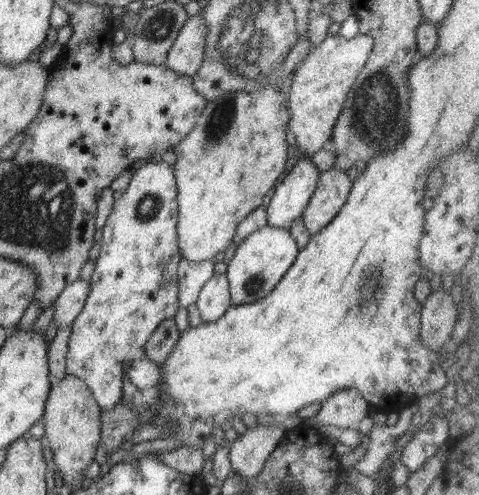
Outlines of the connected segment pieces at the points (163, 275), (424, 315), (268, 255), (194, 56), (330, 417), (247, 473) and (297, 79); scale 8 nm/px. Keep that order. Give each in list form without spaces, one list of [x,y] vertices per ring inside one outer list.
[[[164,161],[148,162],[133,171],[128,188],[120,199],[114,201],[111,214],[102,228],[102,246],[96,259],[96,270],[88,281],[90,292],[81,313],[70,326],[66,353],[67,373],[86,382],[101,410],[110,410],[121,402],[122,362],[146,357],[146,341],[160,322],[172,319],[179,308],[178,264],[182,256],[177,243],[177,214],[177,184],[172,166]]]
[[[442,286],[431,292],[421,307],[421,341],[426,348],[438,352],[450,339],[459,318],[450,291]]]
[[[263,226],[251,232],[242,240],[228,265],[227,281],[231,294],[231,304],[241,305],[264,298],[277,284],[298,256],[299,246],[288,229]]]
[[[202,13],[192,16],[180,30],[179,35],[173,42],[170,52],[168,52],[168,59],[166,66],[168,70],[172,70],[182,76],[193,77],[196,71],[200,69],[202,58],[204,57],[204,46],[206,42],[206,22],[202,20]]]
[[[356,389],[335,390],[321,402],[318,413],[308,421],[318,428],[323,425],[338,428],[356,427],[365,416],[369,416],[369,406]]]
[[[259,424],[258,427],[247,428],[244,433],[238,434],[229,446],[232,469],[244,479],[258,478],[266,459],[278,446],[285,431],[281,424],[269,427]]]
[[[340,34],[328,35],[320,45],[312,47],[306,59],[298,65],[290,92],[286,94],[290,112],[288,128],[294,133],[299,150],[306,156],[318,152],[331,140],[346,97],[364,69],[373,44],[371,37],[362,34],[352,39],[343,38]]]

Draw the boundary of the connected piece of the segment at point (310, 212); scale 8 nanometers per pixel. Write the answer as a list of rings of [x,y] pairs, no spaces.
[[[336,166],[320,173],[316,190],[301,216],[311,235],[319,233],[338,214],[347,201],[351,185],[353,182],[346,171]]]

